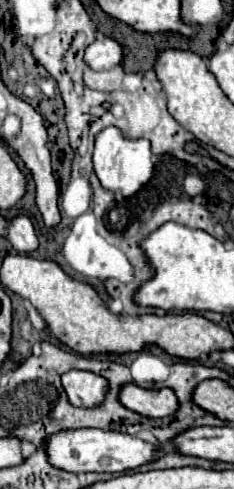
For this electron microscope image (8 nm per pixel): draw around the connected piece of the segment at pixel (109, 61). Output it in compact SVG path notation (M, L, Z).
M98 37L92 45L86 47L84 63L94 71L112 69L122 63L122 47L110 37Z

